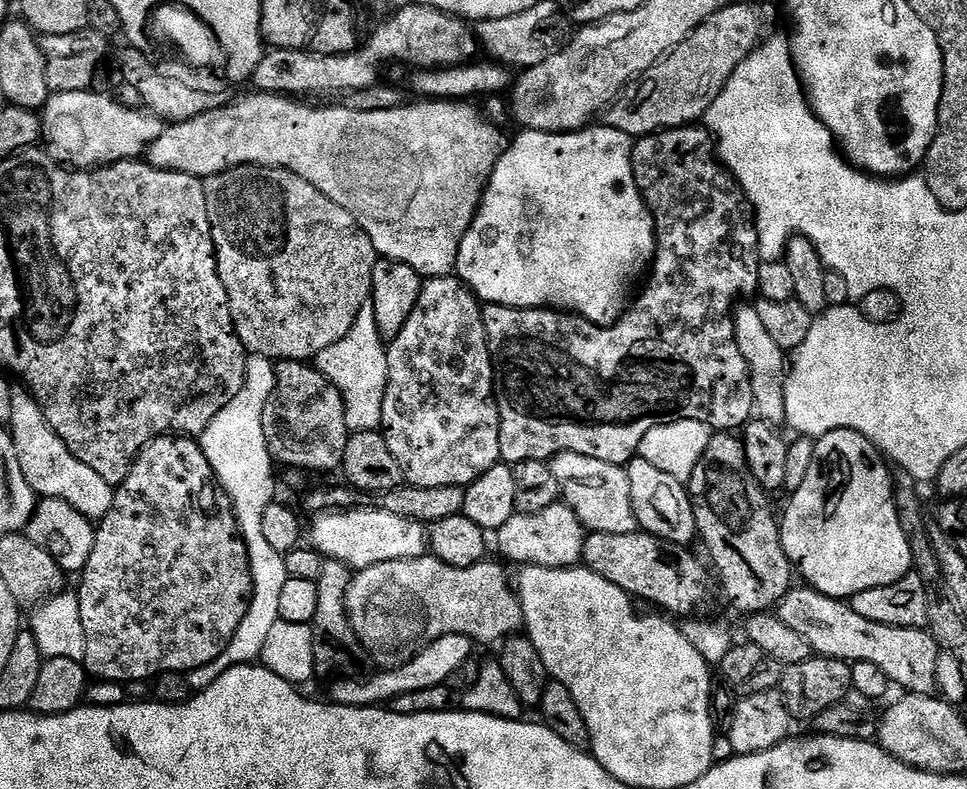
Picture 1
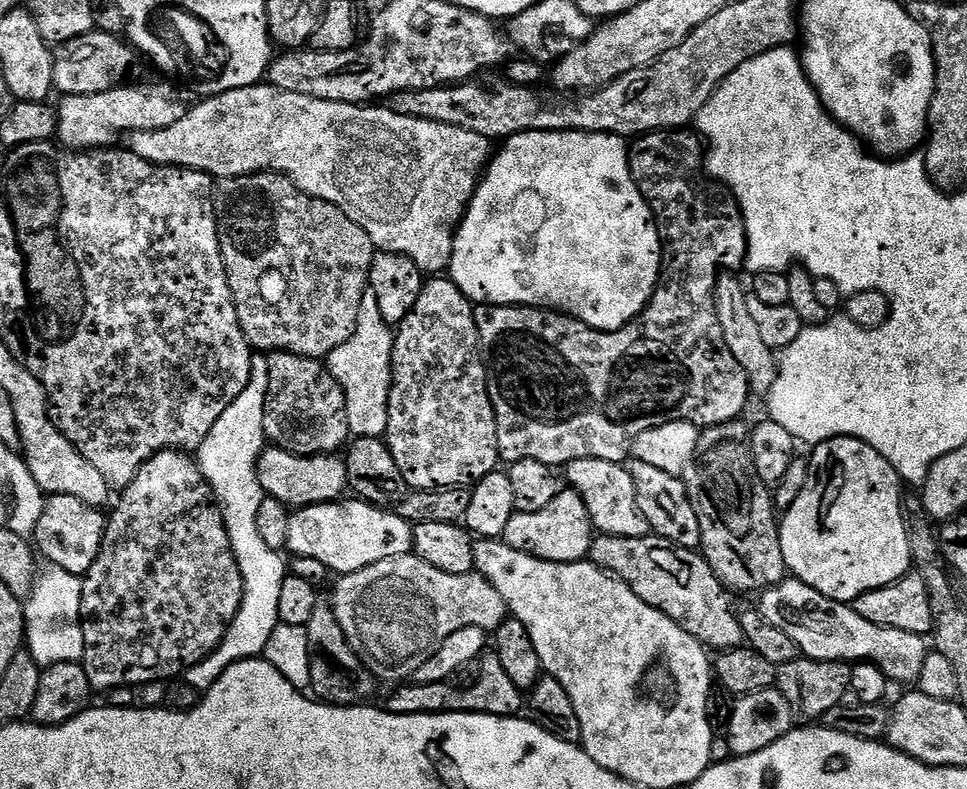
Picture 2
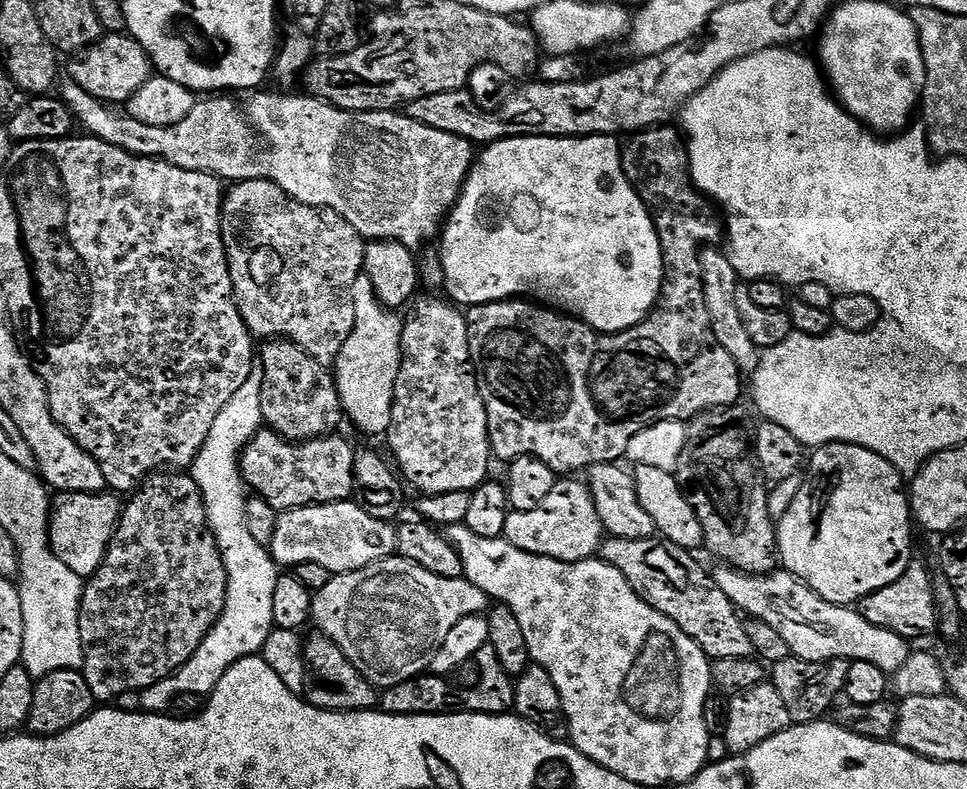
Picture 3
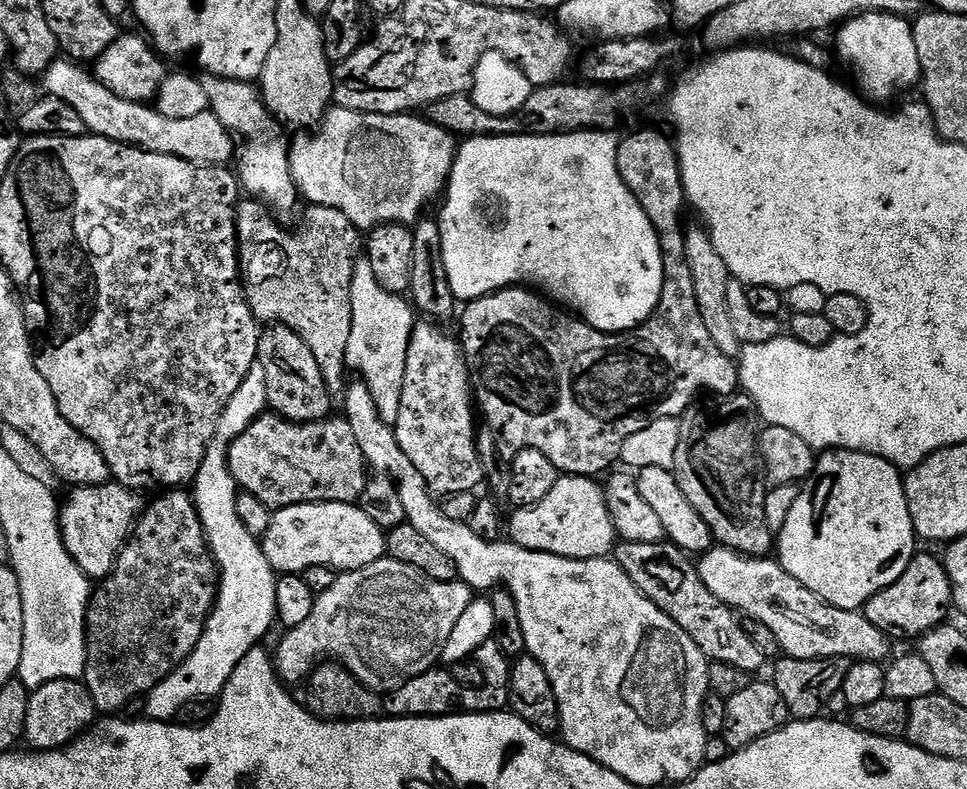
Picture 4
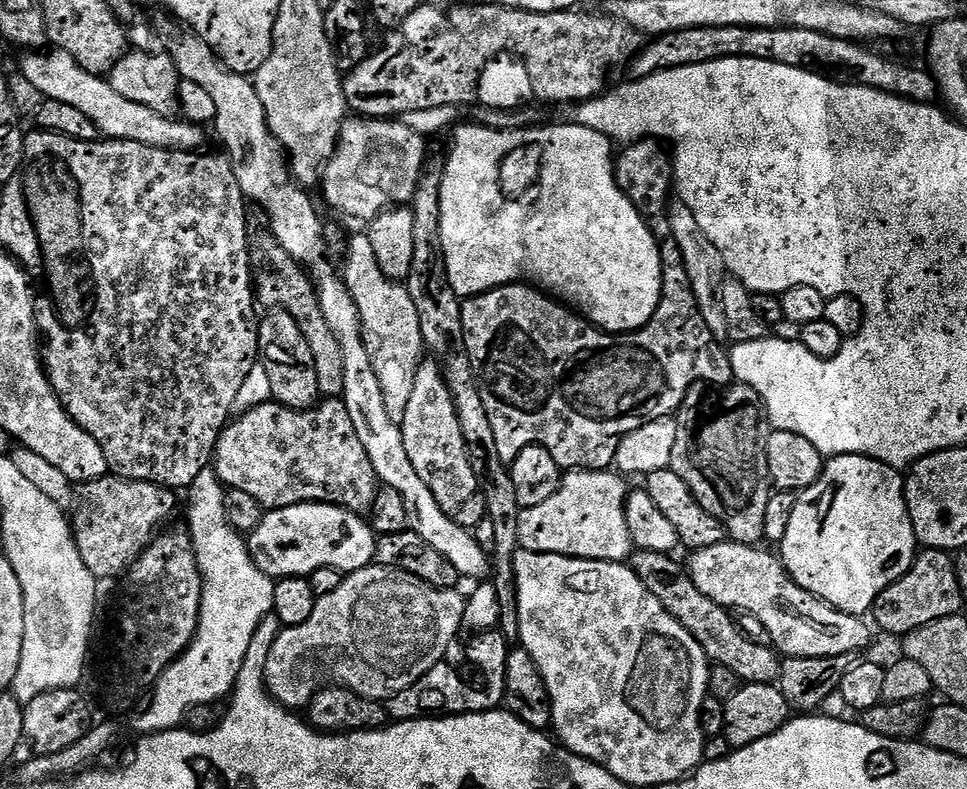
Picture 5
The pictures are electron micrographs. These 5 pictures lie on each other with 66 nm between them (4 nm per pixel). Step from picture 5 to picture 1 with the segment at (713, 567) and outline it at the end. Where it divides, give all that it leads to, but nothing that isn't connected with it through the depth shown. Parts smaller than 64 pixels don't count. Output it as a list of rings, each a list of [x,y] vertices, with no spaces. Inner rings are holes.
[[[796,586],[791,592],[782,598],[778,605],[778,615],[790,630],[802,634],[806,642],[810,642],[813,653],[821,656],[833,656],[835,660],[855,662],[874,662],[879,666],[882,674],[886,674],[893,685],[896,684],[908,694],[918,696],[930,696],[936,692],[936,671],[938,670],[938,658],[942,651],[931,632],[922,628],[895,628],[894,626],[882,626],[878,622],[869,622],[862,618],[862,614],[854,614],[854,610],[845,601],[831,600],[811,586]]]

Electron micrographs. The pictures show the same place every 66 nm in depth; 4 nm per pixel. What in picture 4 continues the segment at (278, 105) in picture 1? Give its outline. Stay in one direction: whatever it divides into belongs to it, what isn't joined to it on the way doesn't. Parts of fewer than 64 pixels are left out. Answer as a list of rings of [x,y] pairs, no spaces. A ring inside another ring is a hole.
[[[58,58],[44,71],[42,88],[47,95],[66,102],[66,106],[74,106],[74,110],[78,110],[78,118],[82,118],[85,129],[91,135],[154,154],[170,154],[195,164],[224,166],[233,159],[234,137],[224,129],[222,122],[218,122],[211,110],[194,118],[166,118],[147,103],[135,104],[118,98],[93,78],[89,69],[87,72],[84,68],[87,67],[71,59]],[[331,107],[318,130],[297,135],[300,137],[291,141],[288,158],[297,193],[303,199],[305,196],[309,205],[342,210],[361,230],[379,228],[381,224],[415,225],[425,215],[424,207],[436,199],[437,203],[445,195],[458,151],[457,137],[431,120],[418,117],[416,114],[383,116]]]

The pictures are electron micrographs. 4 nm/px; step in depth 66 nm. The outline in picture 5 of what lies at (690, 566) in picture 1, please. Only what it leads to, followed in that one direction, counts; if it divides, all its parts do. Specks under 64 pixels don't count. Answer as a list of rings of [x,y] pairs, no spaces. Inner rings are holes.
[[[633,551],[630,557],[630,567],[636,577],[662,602],[662,606],[679,624],[695,638],[704,648],[712,664],[730,666],[734,674],[738,674],[741,682],[746,684],[776,684],[780,678],[781,657],[769,646],[758,646],[750,642],[740,633],[737,621],[729,609],[718,602],[706,598],[698,586],[690,578],[687,567],[680,564],[666,552]]]

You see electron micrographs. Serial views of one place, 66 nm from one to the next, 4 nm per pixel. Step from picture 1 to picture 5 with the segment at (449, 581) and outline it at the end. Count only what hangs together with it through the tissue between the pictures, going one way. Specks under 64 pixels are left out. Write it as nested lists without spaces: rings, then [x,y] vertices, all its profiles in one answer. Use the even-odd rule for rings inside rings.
[[[375,562],[357,572],[347,573],[344,581],[338,586],[338,590],[334,590],[334,594],[326,594],[317,599],[316,605],[314,606],[314,614],[310,614],[310,618],[306,622],[302,622],[302,626],[284,628],[276,635],[274,646],[266,658],[264,685],[268,687],[268,692],[271,696],[283,708],[289,710],[307,709],[308,704],[314,698],[314,694],[320,691],[321,688],[329,687],[332,681],[335,681],[341,688],[350,689],[363,700],[387,702],[391,696],[398,694],[398,690],[406,690],[406,686],[414,686],[414,682],[418,682],[418,678],[422,678],[422,674],[426,674],[426,670],[434,670],[434,666],[441,664],[445,657],[447,657],[444,655],[447,654],[448,647],[452,644],[452,639],[459,632],[462,632],[462,625],[464,623],[465,597],[463,595],[459,596],[458,593],[459,591],[456,588],[433,588],[431,584],[422,582],[422,578],[414,578],[414,574],[406,574],[406,570],[398,570],[397,568],[391,568],[385,564]]]

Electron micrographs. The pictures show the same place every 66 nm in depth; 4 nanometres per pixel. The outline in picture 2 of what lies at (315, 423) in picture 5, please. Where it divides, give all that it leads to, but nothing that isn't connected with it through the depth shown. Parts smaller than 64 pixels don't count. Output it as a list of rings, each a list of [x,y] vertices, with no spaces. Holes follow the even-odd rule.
[[[268,446],[260,453],[260,459],[256,462],[256,473],[264,495],[273,496],[292,510],[306,508],[309,504],[339,501],[348,488],[346,466],[343,459],[336,454],[295,456],[281,448]]]

